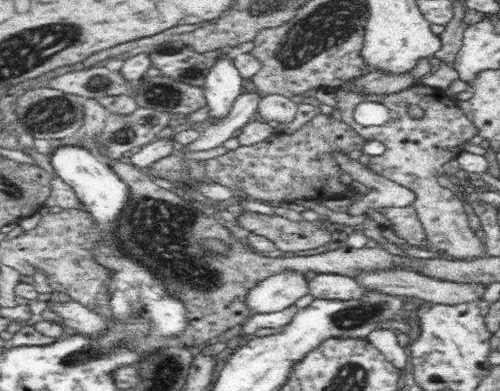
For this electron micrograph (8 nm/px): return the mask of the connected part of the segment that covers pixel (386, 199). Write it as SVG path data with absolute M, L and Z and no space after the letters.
M339 155L337 161L341 173L349 173L353 180L363 183L369 189L368 193L362 197L363 199L352 202L347 211L348 215L353 217L363 215L369 206L378 209L379 207L407 207L414 203L415 194L411 189L361 164L359 158Z

